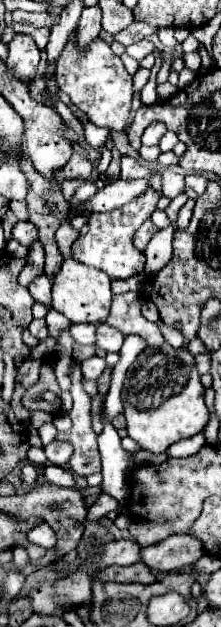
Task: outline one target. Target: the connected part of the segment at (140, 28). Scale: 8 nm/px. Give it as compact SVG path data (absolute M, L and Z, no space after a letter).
M133 22L129 28L125 28L125 30L117 32L117 34L113 36L113 40L121 42L123 46L129 46L129 44L133 44L133 42L139 42L139 40L143 40L143 38L153 36L155 32L157 32L157 28L153 28L153 26L149 26L149 24Z

